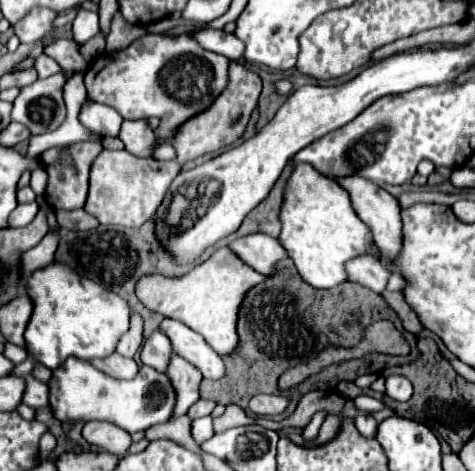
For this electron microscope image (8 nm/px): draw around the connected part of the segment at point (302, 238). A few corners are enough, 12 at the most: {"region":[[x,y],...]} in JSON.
{"region":[[308,163],[282,189],[280,245],[316,289],[344,283],[370,231]]}

